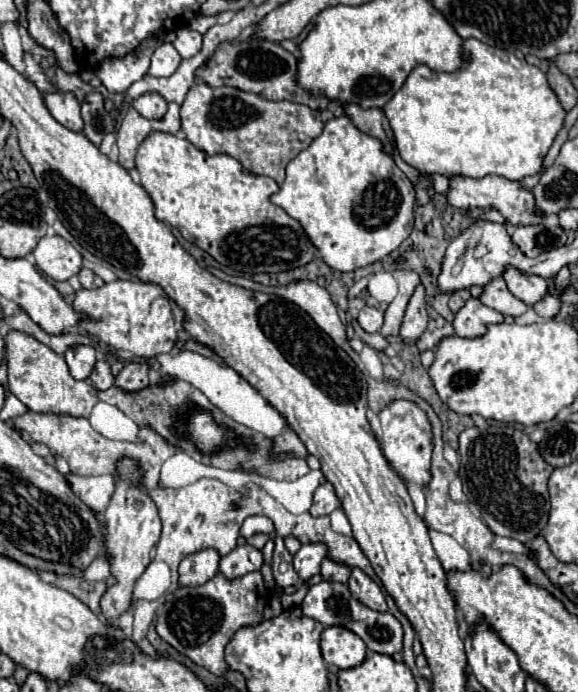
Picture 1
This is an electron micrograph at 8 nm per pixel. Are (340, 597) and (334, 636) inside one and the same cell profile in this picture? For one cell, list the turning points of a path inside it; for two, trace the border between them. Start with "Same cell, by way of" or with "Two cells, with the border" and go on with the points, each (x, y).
Two cells, with the border (324, 627), (342, 625), (343, 627), (350, 629), (351, 631), (353, 631), (353, 633), (356, 633), (365, 642), (368, 652)

